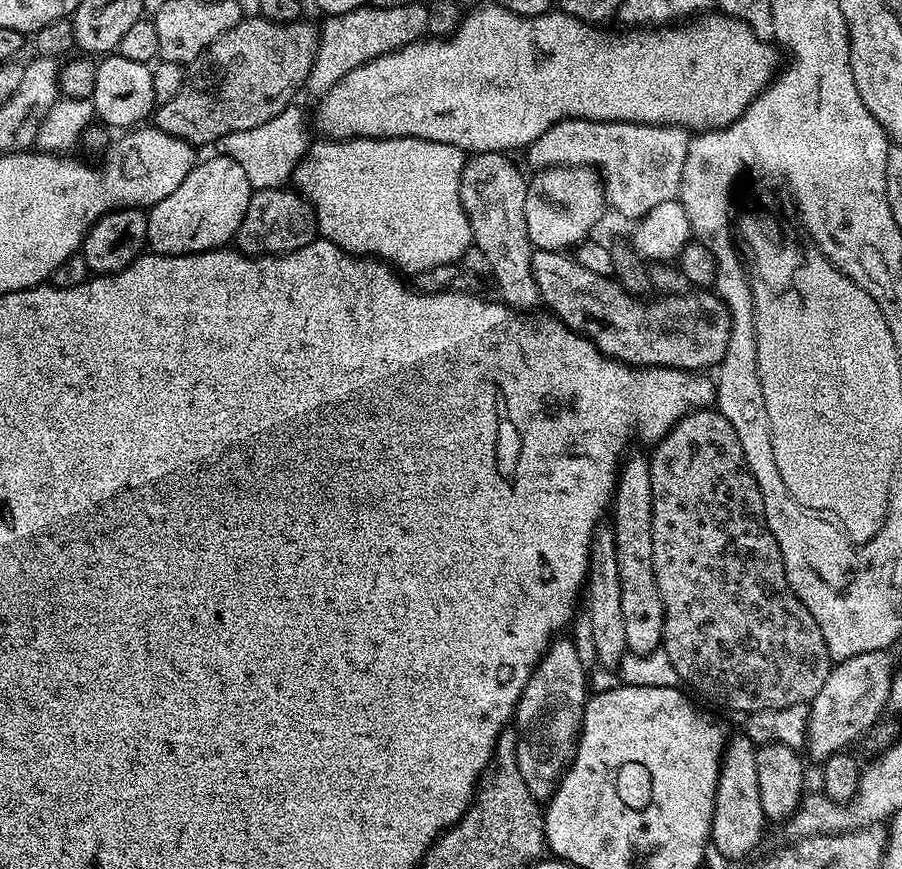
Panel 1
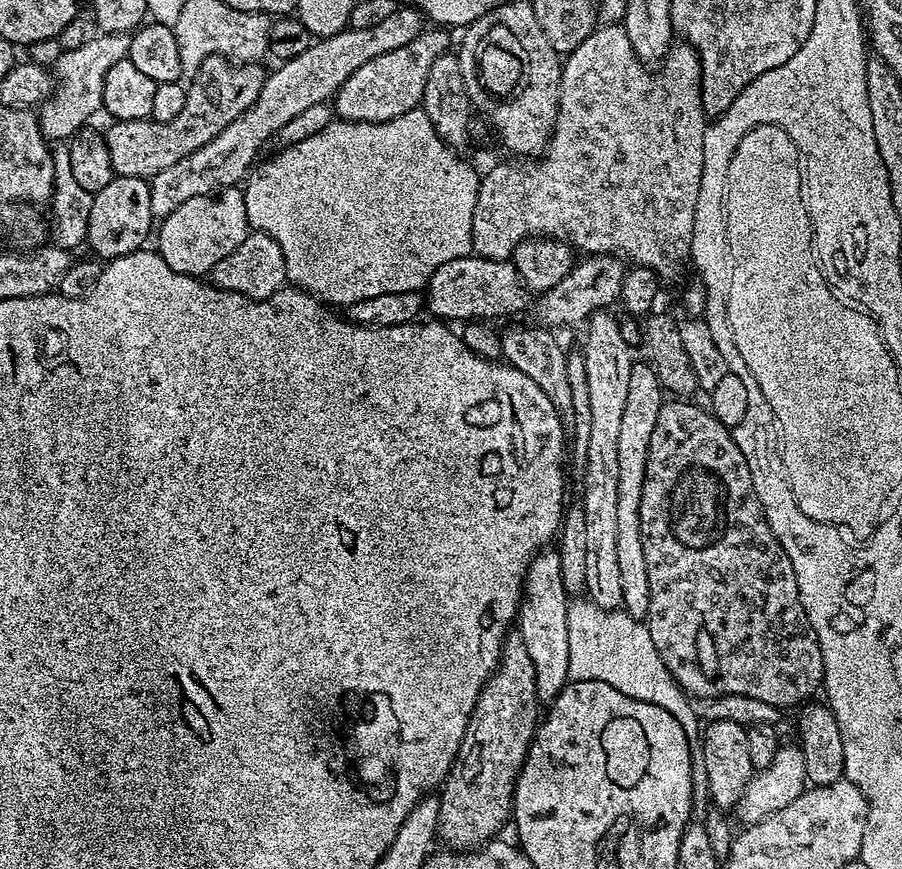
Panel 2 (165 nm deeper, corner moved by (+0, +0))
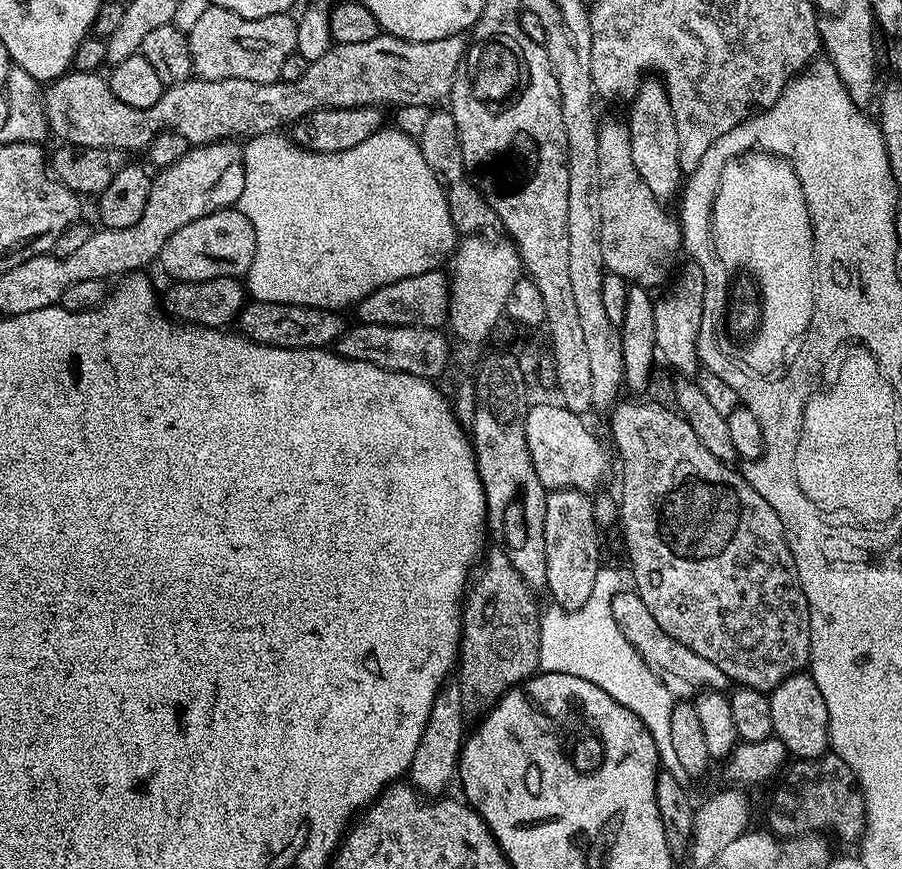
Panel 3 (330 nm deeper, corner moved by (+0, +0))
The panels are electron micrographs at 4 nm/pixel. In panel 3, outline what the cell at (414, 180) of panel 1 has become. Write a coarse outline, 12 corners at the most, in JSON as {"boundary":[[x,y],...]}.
{"boundary":[[417,137],[243,145],[252,300],[344,310],[458,243]]}

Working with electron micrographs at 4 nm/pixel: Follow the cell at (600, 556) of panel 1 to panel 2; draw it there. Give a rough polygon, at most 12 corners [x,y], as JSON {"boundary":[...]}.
{"boundary":[[608,310],[584,336],[584,584],[622,605],[618,433],[632,348]]}

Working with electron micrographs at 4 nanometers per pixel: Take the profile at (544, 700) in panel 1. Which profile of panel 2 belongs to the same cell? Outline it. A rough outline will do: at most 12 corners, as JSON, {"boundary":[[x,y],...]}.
{"boundary":[[533,556],[518,635],[539,699],[569,683],[570,639],[560,556]]}

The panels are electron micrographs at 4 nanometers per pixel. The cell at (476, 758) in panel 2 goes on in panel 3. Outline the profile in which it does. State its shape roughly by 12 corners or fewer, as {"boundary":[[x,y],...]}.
{"boundary":[[491,548],[462,601],[458,683],[487,712],[540,668],[533,589]]}

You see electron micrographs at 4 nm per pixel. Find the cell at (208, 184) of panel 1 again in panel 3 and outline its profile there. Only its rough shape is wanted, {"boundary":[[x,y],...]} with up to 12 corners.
{"boundary":[[222,208],[170,234],[158,264],[176,282],[252,269],[254,226]]}

